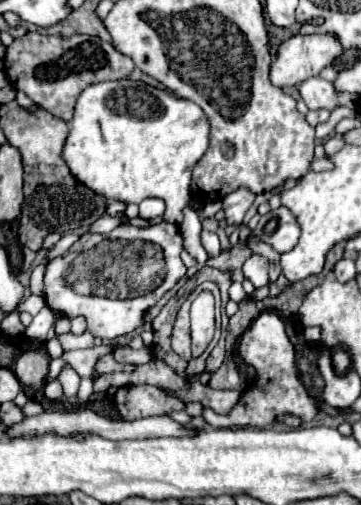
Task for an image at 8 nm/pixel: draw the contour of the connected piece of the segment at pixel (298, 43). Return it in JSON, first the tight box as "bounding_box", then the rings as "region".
{"bounding_box":[270,34,342,88],"region":[[[296,34],[288,40],[284,40],[276,52],[276,58],[270,66],[270,82],[278,88],[286,86],[298,86],[300,82],[318,76],[324,66],[330,66],[338,56],[342,54],[340,42],[330,34],[318,34],[318,36],[302,36]]]}

